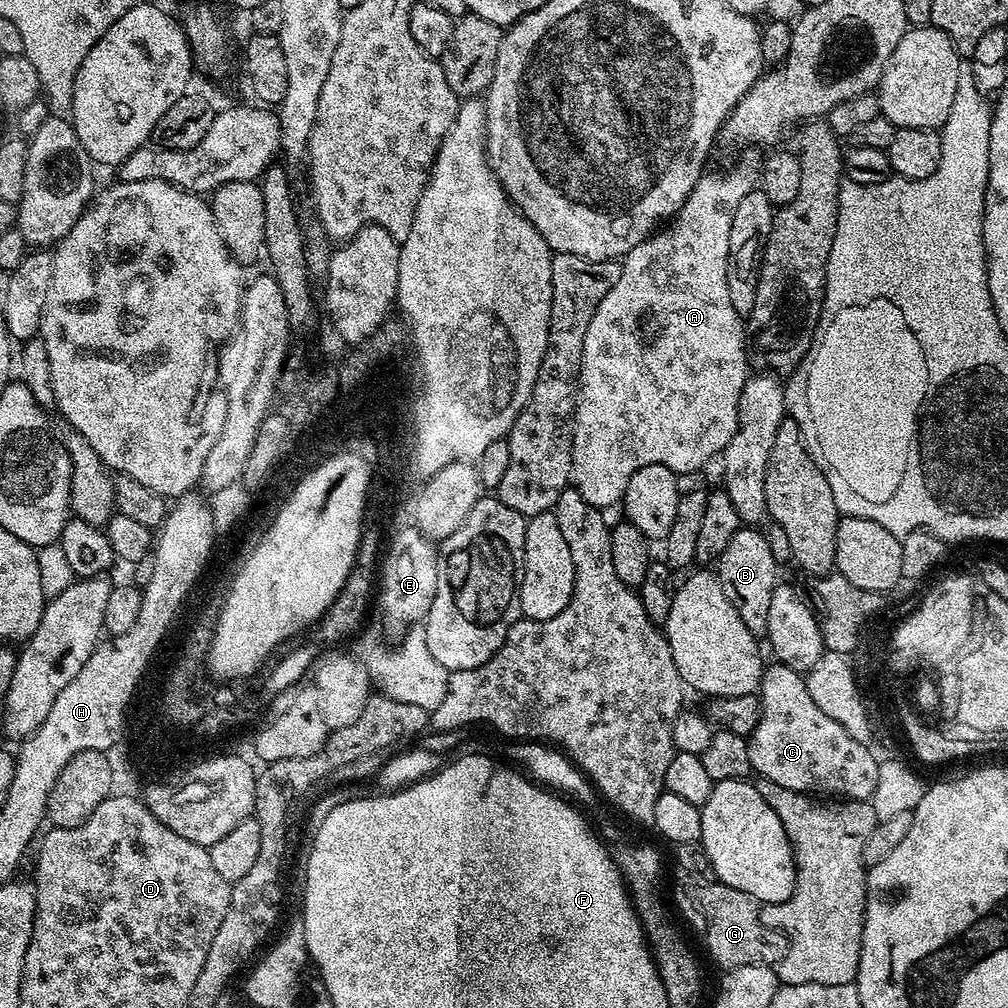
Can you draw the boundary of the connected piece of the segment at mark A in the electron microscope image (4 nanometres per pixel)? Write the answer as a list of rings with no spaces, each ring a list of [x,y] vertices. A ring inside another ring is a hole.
[[[755,163],[753,165],[740,164],[737,166],[737,168],[730,169],[729,172],[725,174],[725,176],[711,176],[711,174],[705,174],[701,176],[698,183],[693,186],[692,192],[688,195],[688,200],[684,204],[683,208],[681,208],[680,211],[676,213],[674,217],[674,223],[671,226],[668,226],[673,226],[673,228],[665,227],[663,230],[657,231],[651,238],[642,241],[642,243],[640,243],[638,246],[634,246],[634,250],[630,250],[628,255],[623,257],[622,263],[620,265],[620,277],[618,278],[618,282],[614,282],[614,290],[610,290],[610,294],[606,294],[606,298],[602,298],[602,302],[598,302],[598,310],[594,310],[594,318],[590,318],[590,326],[586,330],[586,338],[584,339],[584,351],[578,361],[578,399],[576,401],[576,418],[572,425],[571,483],[578,490],[578,494],[582,494],[582,498],[586,498],[586,502],[590,502],[590,506],[594,506],[595,508],[599,508],[601,510],[608,510],[608,507],[610,507],[611,504],[619,505],[624,499],[624,491],[630,482],[630,478],[642,466],[661,464],[662,466],[669,468],[669,470],[674,473],[703,469],[706,465],[704,463],[706,463],[707,460],[715,454],[715,452],[716,455],[723,453],[725,446],[727,446],[727,444],[730,442],[730,438],[736,432],[736,422],[740,418],[740,415],[738,414],[738,398],[740,397],[740,391],[742,390],[744,381],[747,380],[750,375],[750,352],[746,347],[746,340],[744,344],[744,336],[746,337],[745,321],[734,310],[734,306],[730,306],[730,290],[726,286],[726,274],[728,273],[728,251],[730,250],[730,222],[732,221],[734,210],[738,210],[738,202],[742,202],[742,198],[746,194],[750,194],[754,191],[754,185],[757,183],[757,180],[758,168]]]

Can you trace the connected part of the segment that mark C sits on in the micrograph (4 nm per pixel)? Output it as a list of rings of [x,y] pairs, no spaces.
[[[779,662],[769,663],[760,678],[758,699],[760,720],[747,737],[752,771],[757,777],[795,792],[871,801],[874,786],[878,786],[878,756],[869,745],[850,738],[834,718],[818,710],[801,673]]]

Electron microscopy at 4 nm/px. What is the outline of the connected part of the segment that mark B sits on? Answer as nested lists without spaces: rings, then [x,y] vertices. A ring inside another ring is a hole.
[[[741,526],[730,546],[722,550],[718,561],[720,585],[726,598],[730,598],[730,606],[738,610],[738,618],[746,622],[746,630],[750,630],[757,638],[763,637],[768,631],[770,597],[778,583],[776,571],[778,565],[774,554],[770,554],[770,542],[766,542],[763,531],[756,526]]]

